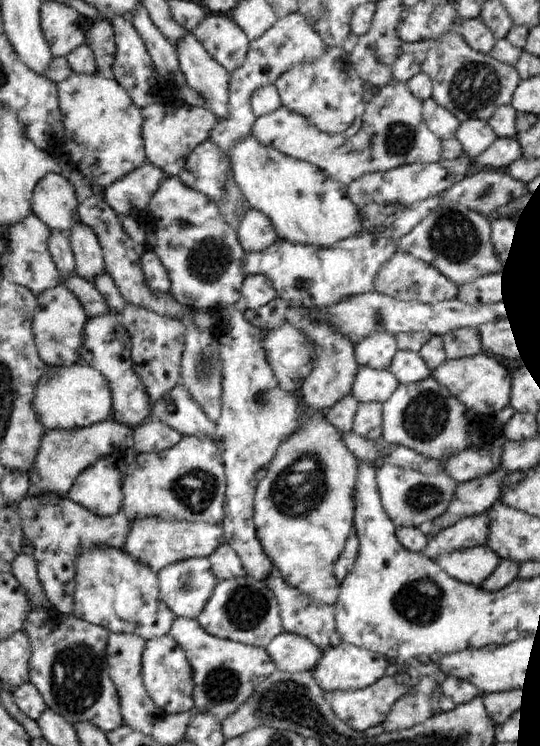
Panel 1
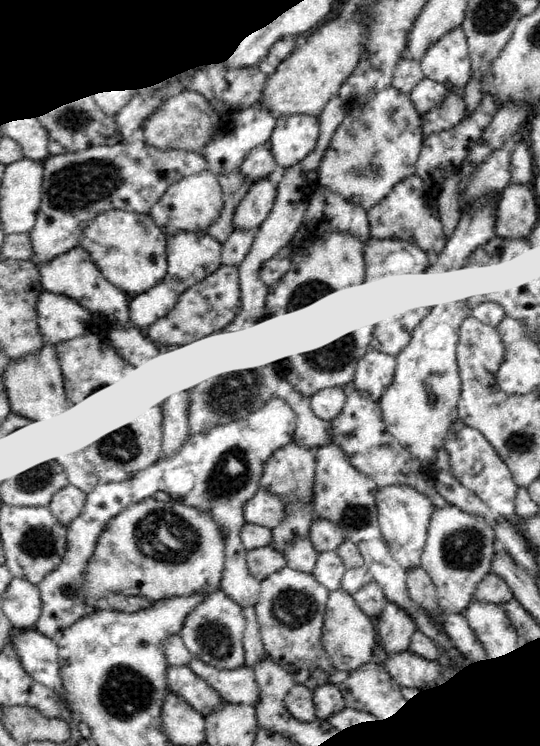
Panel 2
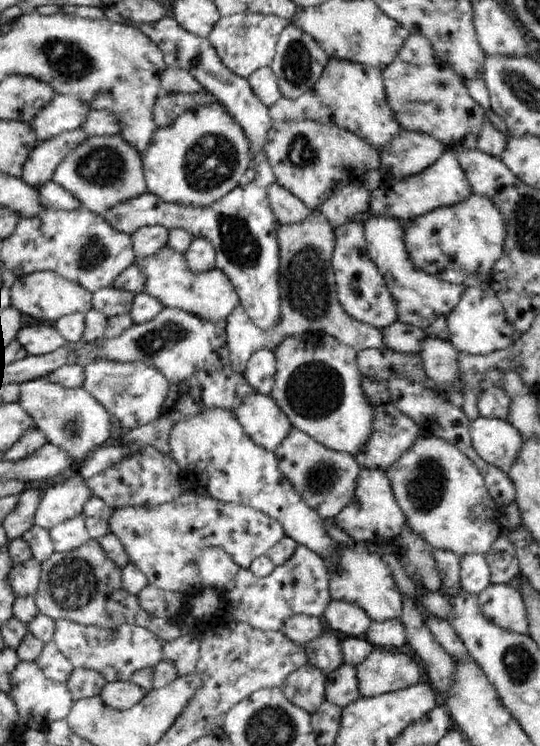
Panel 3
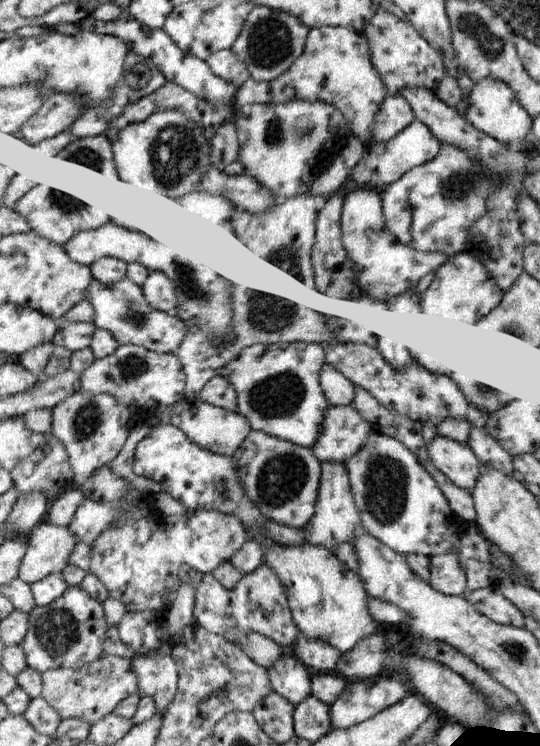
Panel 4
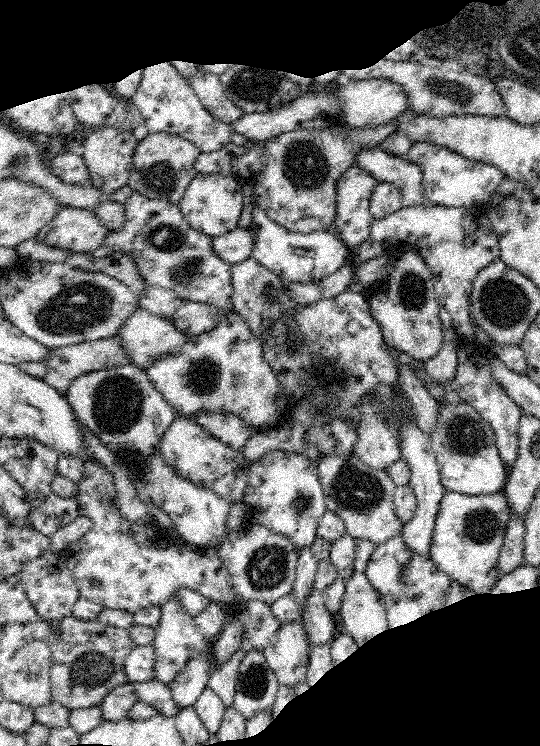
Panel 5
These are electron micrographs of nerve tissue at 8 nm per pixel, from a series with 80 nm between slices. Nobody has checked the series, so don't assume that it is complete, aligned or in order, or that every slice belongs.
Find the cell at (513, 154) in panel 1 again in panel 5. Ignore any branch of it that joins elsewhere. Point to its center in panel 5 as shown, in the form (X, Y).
(177, 637)

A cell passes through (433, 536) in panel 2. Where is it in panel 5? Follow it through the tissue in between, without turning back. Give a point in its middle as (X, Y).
(285, 648)

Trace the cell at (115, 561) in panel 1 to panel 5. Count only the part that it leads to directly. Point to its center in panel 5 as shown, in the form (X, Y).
(521, 223)

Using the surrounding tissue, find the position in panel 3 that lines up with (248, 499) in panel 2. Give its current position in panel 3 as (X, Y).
(217, 251)

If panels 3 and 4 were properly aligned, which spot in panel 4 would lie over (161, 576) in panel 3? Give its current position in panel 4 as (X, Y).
(140, 600)

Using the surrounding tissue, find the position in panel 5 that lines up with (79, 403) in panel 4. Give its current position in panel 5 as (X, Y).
(284, 567)

